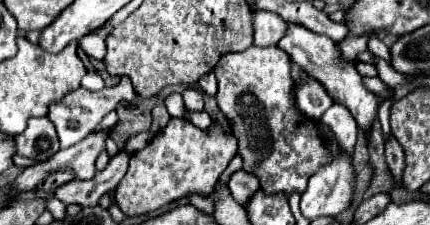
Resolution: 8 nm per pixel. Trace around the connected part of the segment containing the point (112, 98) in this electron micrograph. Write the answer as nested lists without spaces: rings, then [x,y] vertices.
[[[121,79],[115,87],[107,87],[107,89],[101,89],[101,91],[87,91],[87,89],[73,89],[69,91],[61,101],[55,101],[49,105],[49,113],[47,117],[53,121],[55,125],[55,131],[57,131],[57,137],[59,137],[59,143],[61,143],[61,149],[67,149],[75,143],[79,143],[81,139],[85,139],[91,129],[95,129],[99,125],[99,121],[115,109],[115,105],[121,100],[135,106],[137,104],[135,91],[131,87],[131,81],[129,79]]]

